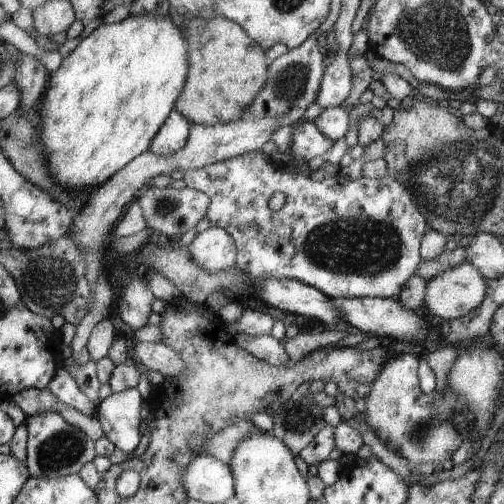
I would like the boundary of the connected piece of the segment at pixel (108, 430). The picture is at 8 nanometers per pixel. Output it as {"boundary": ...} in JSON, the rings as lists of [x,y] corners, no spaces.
{"boundary":[[[133,387],[113,393],[97,405],[94,417],[100,422],[105,438],[128,455],[138,453],[146,441],[148,427],[140,416],[144,401],[138,388]]]}

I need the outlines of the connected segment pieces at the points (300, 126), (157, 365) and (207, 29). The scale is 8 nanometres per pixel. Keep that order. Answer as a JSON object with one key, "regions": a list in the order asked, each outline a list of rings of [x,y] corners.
{"regions":[[[[299,120],[293,126],[294,134],[292,134],[292,144],[289,151],[294,156],[294,161],[308,162],[312,158],[321,157],[333,146],[334,142],[323,136],[314,122]]],[[[136,341],[131,349],[134,350],[133,360],[137,364],[142,364],[149,371],[160,372],[164,377],[180,376],[184,370],[182,358],[166,344]]],[[[223,17],[194,18],[185,22],[180,30],[190,44],[190,66],[185,89],[175,109],[191,124],[214,126],[240,120],[266,86],[268,74],[264,50],[242,26]]]]}

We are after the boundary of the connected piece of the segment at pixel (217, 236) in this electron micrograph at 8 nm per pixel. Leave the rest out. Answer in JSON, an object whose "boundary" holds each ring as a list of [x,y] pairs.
{"boundary":[[[211,226],[197,234],[188,247],[190,255],[208,272],[234,268],[237,262],[237,244],[224,228]]]}

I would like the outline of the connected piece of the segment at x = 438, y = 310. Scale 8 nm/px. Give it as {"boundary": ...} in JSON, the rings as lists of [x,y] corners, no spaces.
{"boundary":[[[464,262],[428,281],[424,307],[429,318],[442,318],[442,320],[450,321],[464,317],[478,308],[486,298],[486,290],[488,290],[488,280],[478,272],[478,268]]]}

